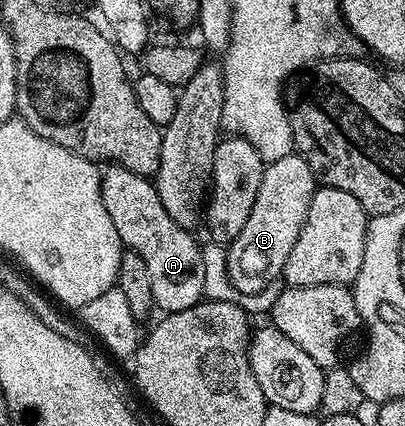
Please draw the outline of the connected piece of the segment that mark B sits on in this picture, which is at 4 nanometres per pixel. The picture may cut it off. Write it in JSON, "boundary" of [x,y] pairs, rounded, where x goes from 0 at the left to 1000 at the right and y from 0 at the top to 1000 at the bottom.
{"boundary":[[[723,359],[686,369],[686,378],[654,390],[617,512],[598,547],[588,547],[583,563],[558,580],[563,648],[578,678],[610,692],[647,688],[674,671],[679,655],[699,648],[706,603],[716,603],[716,585],[726,585],[726,566],[736,566],[736,547],[746,547],[746,528],[756,528],[756,500],[765,500],[765,472],[783,437],[778,406],[743,364]]]}

